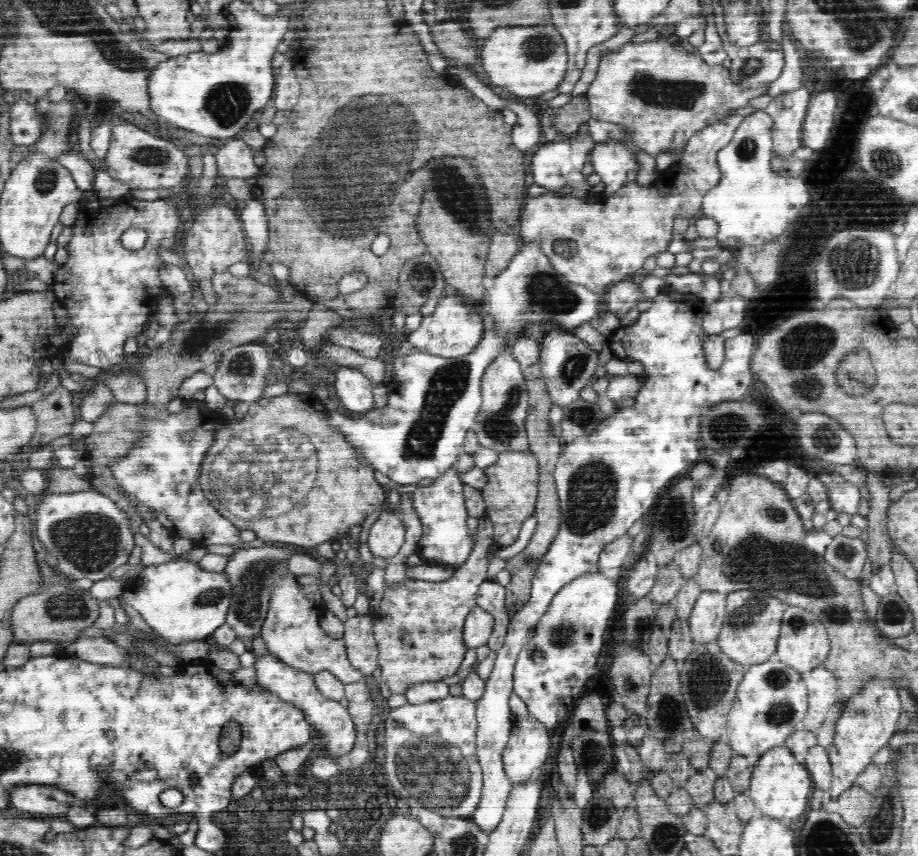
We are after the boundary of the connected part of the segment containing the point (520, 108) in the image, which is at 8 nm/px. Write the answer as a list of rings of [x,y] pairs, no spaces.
[[[510,103],[507,108],[518,115],[518,122],[512,130],[512,142],[518,150],[526,150],[530,154],[528,150],[532,150],[532,146],[536,149],[540,145],[541,118],[523,103]]]

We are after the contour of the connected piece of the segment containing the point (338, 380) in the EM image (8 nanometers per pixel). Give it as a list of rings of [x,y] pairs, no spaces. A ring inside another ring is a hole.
[[[336,367],[333,397],[338,404],[352,412],[366,412],[374,408],[372,384],[363,372],[352,367]]]

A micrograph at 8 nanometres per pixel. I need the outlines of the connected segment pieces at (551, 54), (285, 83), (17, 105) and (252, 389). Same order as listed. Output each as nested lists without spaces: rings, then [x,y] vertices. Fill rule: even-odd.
[[[552,23],[534,26],[498,27],[488,38],[480,52],[482,68],[492,84],[506,88],[517,97],[540,96],[548,90],[558,88],[567,72],[567,48],[564,37]]]
[[[286,58],[275,72],[274,92],[270,102],[277,110],[291,110],[296,106],[298,96],[300,96],[300,83],[293,70],[292,60]]]
[[[18,97],[10,107],[11,141],[14,146],[28,146],[37,140],[41,133],[41,118],[33,110],[33,104]]]
[[[263,342],[247,343],[230,348],[221,354],[216,373],[213,375],[213,384],[226,399],[235,402],[245,402],[248,407],[264,398],[264,390],[268,386],[268,369],[274,364],[274,356]]]

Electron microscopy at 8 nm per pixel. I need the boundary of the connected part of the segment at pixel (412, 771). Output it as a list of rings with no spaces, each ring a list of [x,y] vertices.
[[[448,695],[446,699],[432,703],[410,704],[392,709],[386,718],[386,764],[384,770],[389,786],[400,797],[418,802],[420,806],[439,813],[440,816],[470,819],[479,807],[483,791],[483,773],[477,758],[477,718],[476,703],[470,702],[464,695]]]

